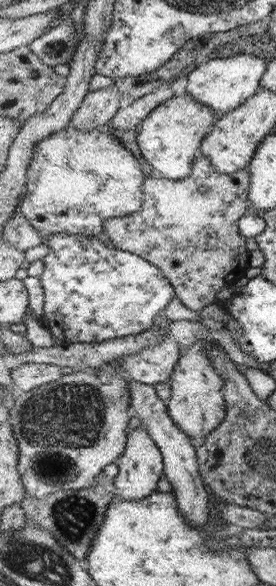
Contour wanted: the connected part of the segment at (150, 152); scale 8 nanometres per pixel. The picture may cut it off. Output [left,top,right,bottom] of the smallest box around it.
[137,92,213,180]

